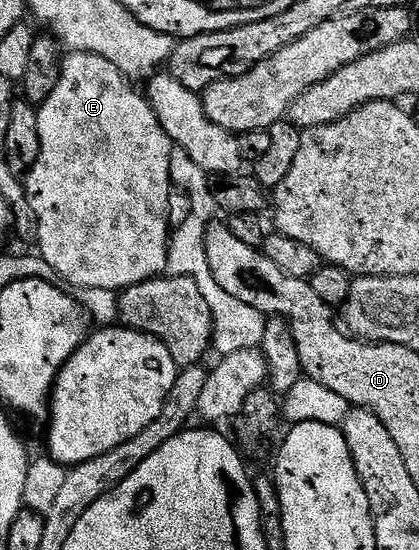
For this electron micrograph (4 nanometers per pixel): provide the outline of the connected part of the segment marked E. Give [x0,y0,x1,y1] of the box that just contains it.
[25,52,173,291]

